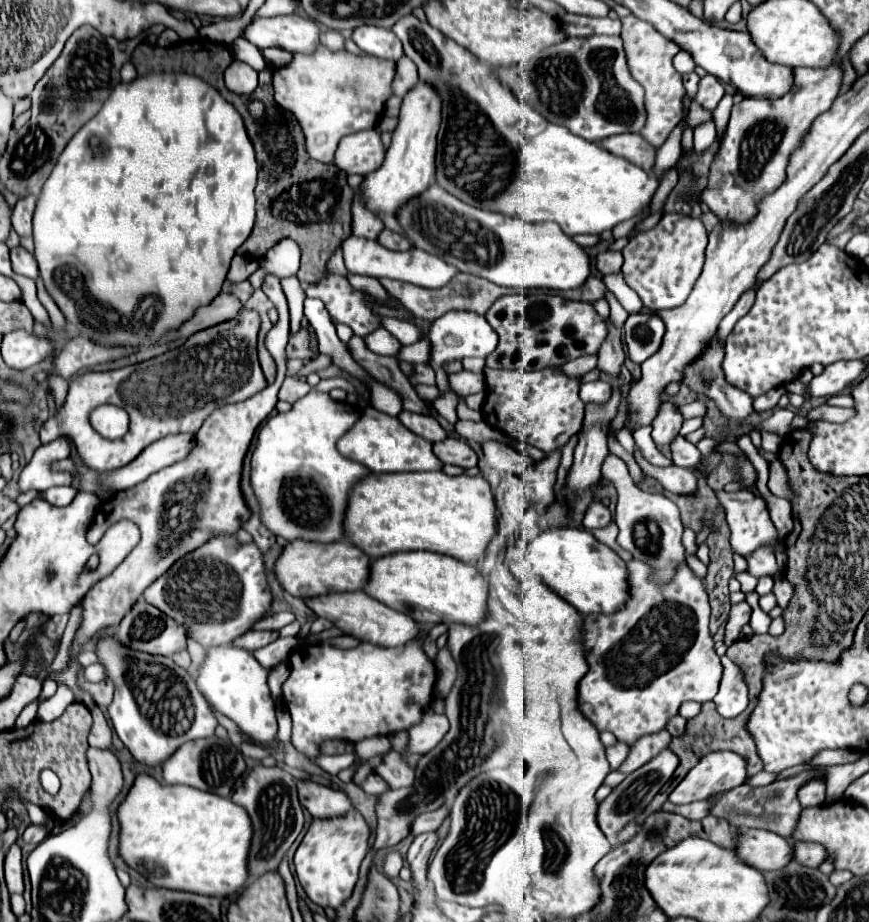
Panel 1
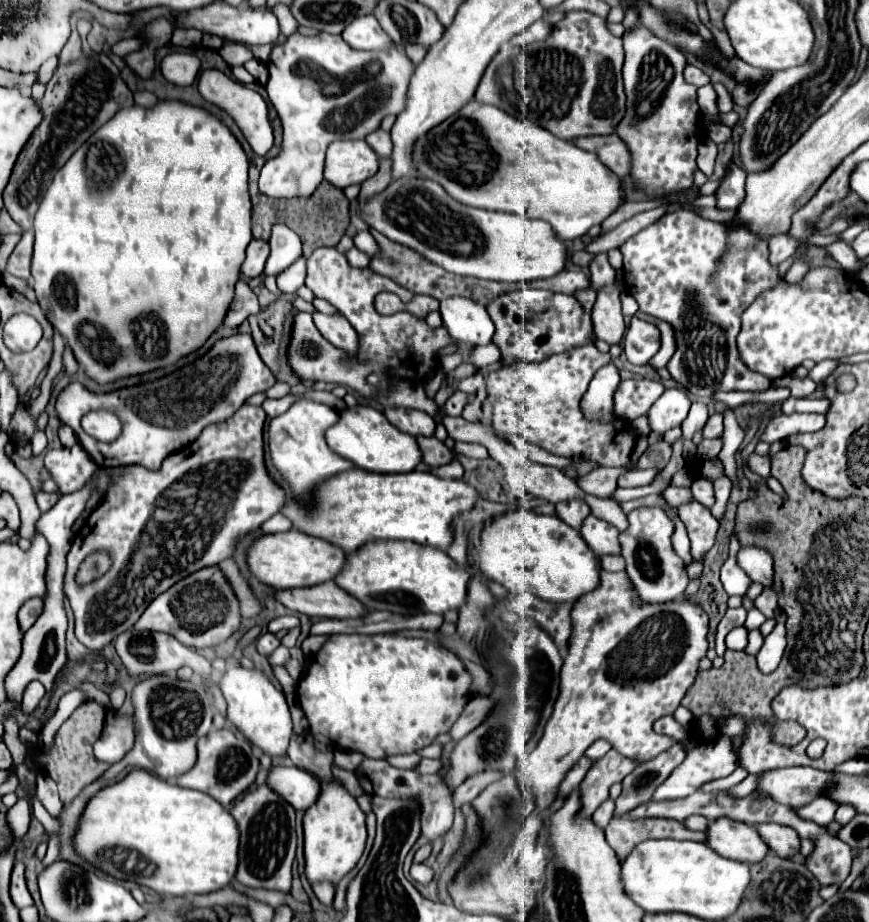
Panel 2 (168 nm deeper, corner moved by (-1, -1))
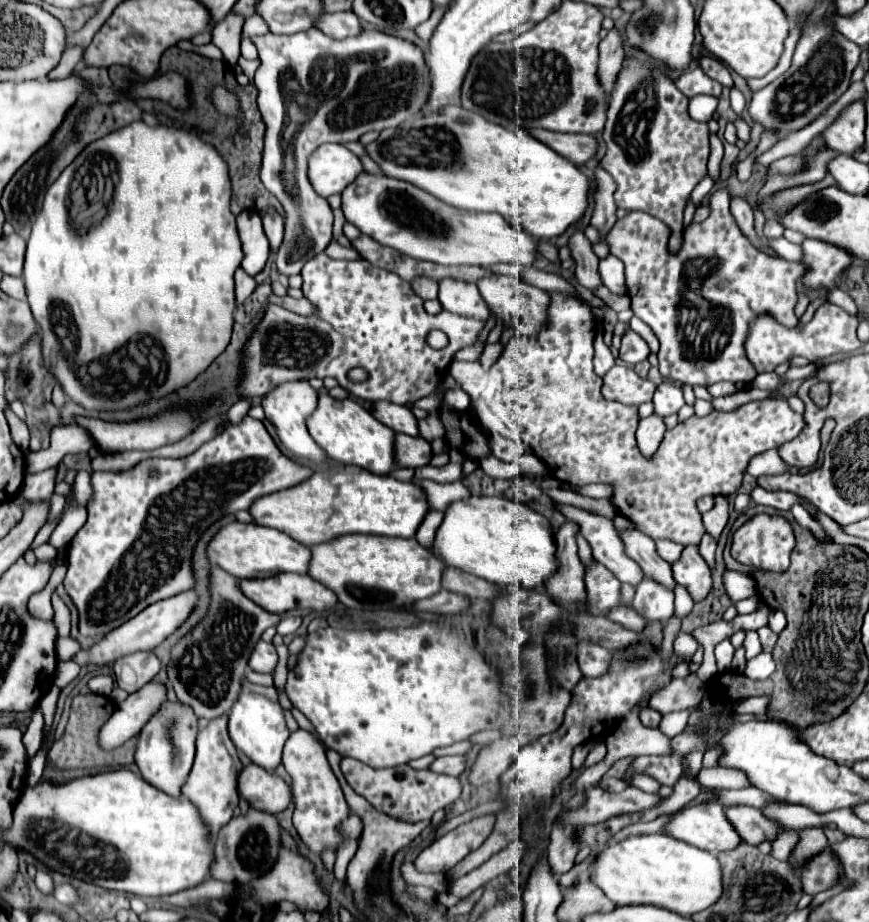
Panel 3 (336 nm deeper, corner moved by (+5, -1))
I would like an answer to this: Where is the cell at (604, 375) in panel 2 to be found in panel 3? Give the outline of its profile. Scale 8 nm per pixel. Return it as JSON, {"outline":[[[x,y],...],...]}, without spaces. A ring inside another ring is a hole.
{"outline":[[[596,336],[594,339],[594,371],[600,377],[603,377],[608,370],[615,365],[615,358],[613,357],[610,348],[604,346],[602,336]]]}

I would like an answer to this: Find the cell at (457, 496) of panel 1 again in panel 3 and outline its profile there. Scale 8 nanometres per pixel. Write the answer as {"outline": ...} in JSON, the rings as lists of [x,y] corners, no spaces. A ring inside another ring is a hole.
{"outline":[[[336,464],[316,470],[298,486],[258,498],[250,514],[256,524],[286,532],[306,546],[316,546],[344,534],[412,538],[430,510],[424,490],[414,482],[402,482],[392,476],[376,476],[356,466]]]}

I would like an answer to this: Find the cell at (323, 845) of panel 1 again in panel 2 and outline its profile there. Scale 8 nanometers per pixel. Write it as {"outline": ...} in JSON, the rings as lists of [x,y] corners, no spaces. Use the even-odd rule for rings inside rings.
{"outline":[[[320,782],[320,798],[316,806],[310,806],[304,812],[304,856],[306,856],[306,876],[310,884],[330,880],[334,884],[340,882],[340,878],[350,872],[358,858],[362,856],[362,850],[366,846],[366,824],[364,824],[364,812],[360,810],[356,798],[348,794],[348,790],[336,782]]]}

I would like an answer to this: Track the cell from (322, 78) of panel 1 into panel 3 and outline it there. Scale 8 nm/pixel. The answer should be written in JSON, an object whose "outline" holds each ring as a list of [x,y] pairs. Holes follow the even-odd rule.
{"outline":[[[318,28],[298,32],[292,36],[264,34],[256,36],[260,66],[256,70],[254,84],[258,88],[258,108],[266,122],[266,146],[260,168],[260,180],[264,188],[278,198],[286,210],[284,242],[276,254],[278,272],[284,276],[300,274],[302,266],[314,258],[314,254],[326,250],[332,240],[332,210],[328,200],[322,198],[308,180],[308,158],[324,142],[356,142],[370,130],[396,128],[404,120],[418,116],[422,102],[426,102],[426,64],[422,62],[422,50],[402,38],[382,34],[378,30],[364,30],[358,38],[336,42]],[[294,94],[308,94],[308,102],[294,106]]]}

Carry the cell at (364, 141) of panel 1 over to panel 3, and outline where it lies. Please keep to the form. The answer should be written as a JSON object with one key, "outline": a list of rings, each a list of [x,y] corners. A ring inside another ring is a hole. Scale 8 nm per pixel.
{"outline":[[[322,144],[308,162],[308,178],[324,198],[340,194],[362,170],[360,158],[344,144]]]}

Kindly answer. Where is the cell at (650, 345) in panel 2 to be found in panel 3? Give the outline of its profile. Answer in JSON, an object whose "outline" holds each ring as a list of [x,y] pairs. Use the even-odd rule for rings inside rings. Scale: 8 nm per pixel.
{"outline":[[[626,330],[622,336],[622,346],[620,346],[620,360],[624,360],[626,364],[638,364],[642,360],[646,360],[650,354],[648,344],[644,342],[642,336],[638,336],[634,330]]]}

